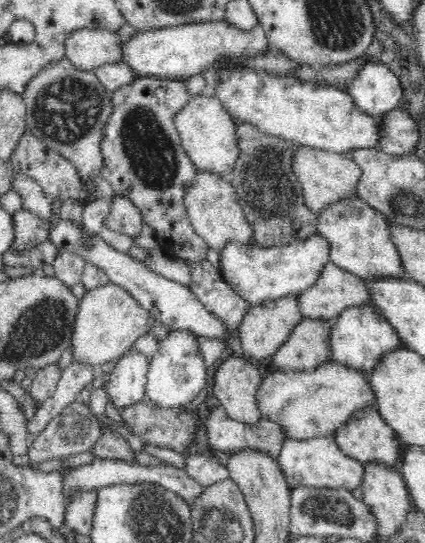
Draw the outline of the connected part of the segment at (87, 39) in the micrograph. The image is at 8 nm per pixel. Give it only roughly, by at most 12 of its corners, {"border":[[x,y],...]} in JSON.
{"border":[[102,27],[66,38],[66,59],[90,71],[123,61],[124,37]]}

